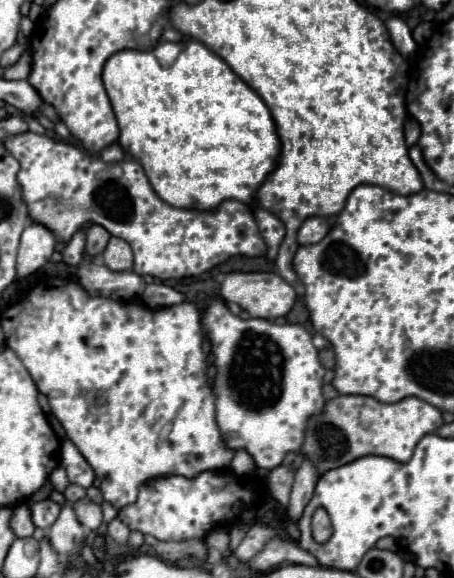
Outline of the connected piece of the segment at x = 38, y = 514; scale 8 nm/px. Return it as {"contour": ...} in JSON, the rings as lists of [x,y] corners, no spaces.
{"contour":[[[40,500],[40,502],[28,502],[30,514],[32,514],[32,522],[38,528],[50,528],[54,524],[54,520],[58,518],[60,512],[60,504],[56,504],[54,500]]]}

